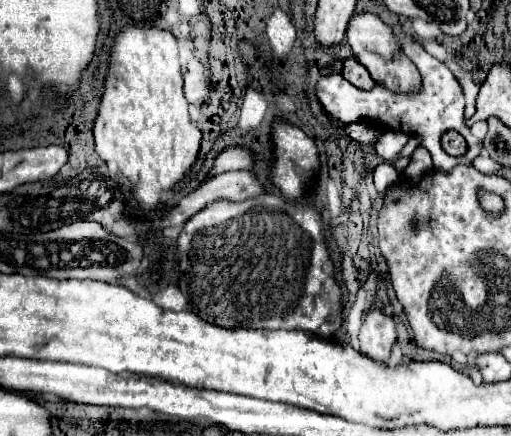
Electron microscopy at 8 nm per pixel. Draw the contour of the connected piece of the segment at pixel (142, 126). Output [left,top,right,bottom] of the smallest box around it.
[93,24,201,214]

